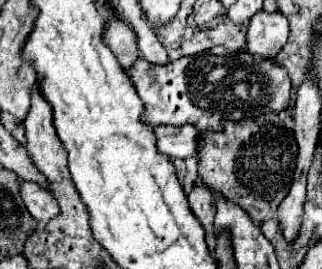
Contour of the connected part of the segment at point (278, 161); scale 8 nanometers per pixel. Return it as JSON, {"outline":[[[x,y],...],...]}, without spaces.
{"outline":[[[276,114],[242,118],[242,122],[222,122],[222,132],[206,130],[198,138],[200,180],[208,188],[240,204],[256,224],[274,218],[278,204],[284,200],[294,180],[296,156],[298,146],[294,142],[294,130],[282,124]]]}

